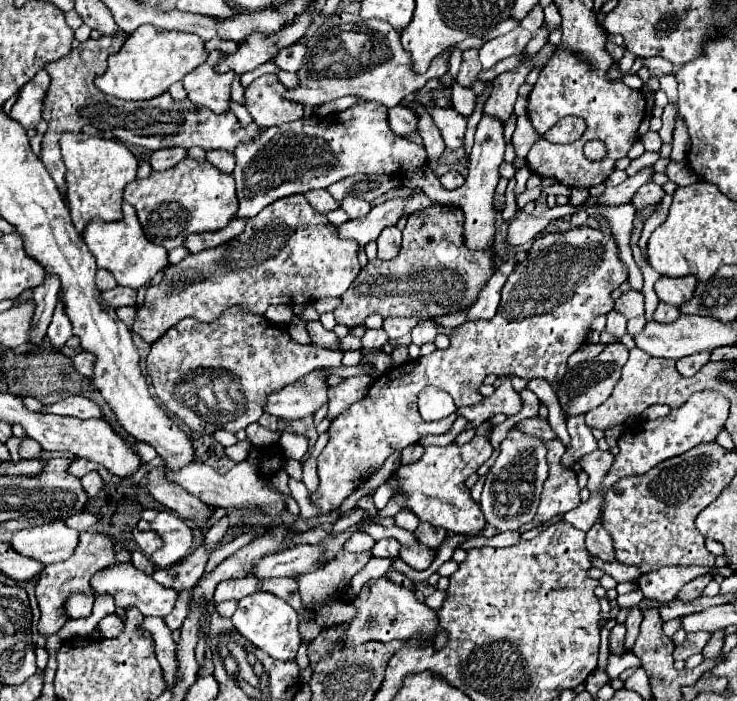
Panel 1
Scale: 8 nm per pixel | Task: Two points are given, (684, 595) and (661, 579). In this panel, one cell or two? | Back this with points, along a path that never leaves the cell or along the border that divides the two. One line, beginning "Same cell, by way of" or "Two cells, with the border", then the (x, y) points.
Two cells, with the border (676, 600), (679, 591), (689, 581), (695, 579), (695, 577), (700, 577), (707, 573), (714, 576)

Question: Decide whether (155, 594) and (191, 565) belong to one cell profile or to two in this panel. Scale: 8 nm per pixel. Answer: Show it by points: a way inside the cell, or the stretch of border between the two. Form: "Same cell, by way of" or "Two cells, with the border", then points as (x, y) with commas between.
Two cells, with the border (152, 575), (153, 579), (157, 581), (158, 584), (161, 584), (163, 585), (163, 587), (166, 588), (176, 589), (178, 592)

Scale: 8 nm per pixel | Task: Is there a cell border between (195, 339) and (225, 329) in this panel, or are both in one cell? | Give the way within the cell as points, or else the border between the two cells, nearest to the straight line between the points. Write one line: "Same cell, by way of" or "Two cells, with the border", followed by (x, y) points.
Same cell, by way of (211, 341)

